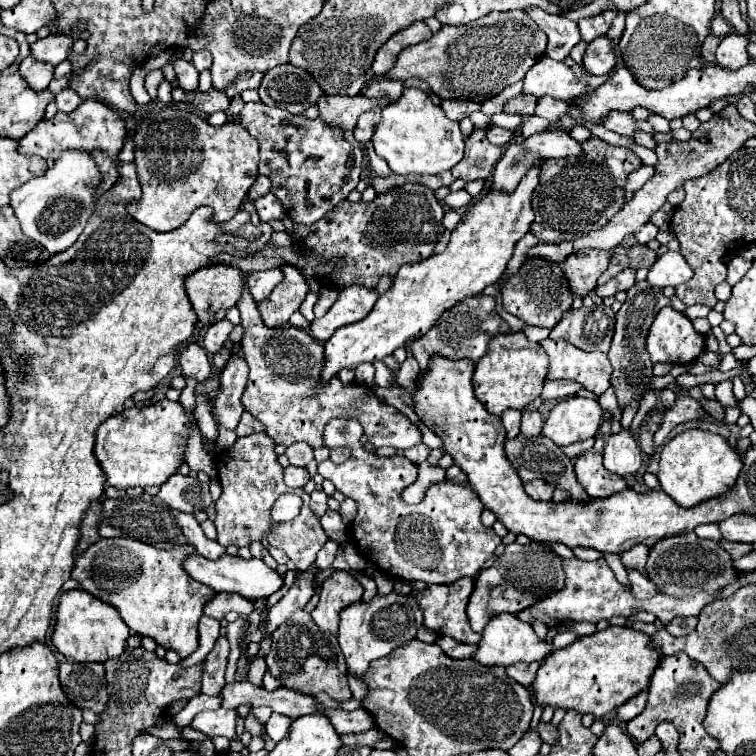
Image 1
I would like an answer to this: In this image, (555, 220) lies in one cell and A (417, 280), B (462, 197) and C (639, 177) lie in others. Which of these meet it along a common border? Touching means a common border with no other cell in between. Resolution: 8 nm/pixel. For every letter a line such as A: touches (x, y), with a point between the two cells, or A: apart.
A: touches (532, 195)
B: apart
C: touches (627, 178)

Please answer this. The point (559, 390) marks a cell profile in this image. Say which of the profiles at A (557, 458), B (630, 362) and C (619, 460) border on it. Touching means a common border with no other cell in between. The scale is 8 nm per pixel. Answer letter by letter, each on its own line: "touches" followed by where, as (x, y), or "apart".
A: apart
B: apart
C: apart

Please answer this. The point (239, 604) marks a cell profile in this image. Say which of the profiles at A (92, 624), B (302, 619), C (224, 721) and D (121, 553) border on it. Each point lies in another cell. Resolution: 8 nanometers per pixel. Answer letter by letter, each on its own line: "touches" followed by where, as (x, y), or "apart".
A: apart
B: apart
C: apart
D: touches (207, 602)

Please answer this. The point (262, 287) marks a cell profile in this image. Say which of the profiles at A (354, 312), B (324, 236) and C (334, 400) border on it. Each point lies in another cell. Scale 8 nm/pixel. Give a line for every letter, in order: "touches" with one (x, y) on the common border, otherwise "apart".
A: apart
B: apart
C: touches (251, 294)

